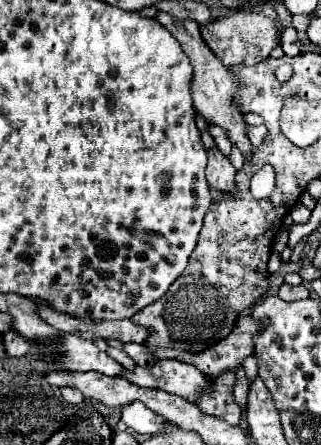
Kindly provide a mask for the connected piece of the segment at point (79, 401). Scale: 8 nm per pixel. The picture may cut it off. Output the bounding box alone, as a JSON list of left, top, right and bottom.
[60,387,84,405]

